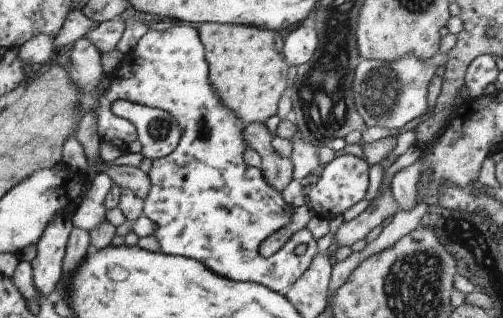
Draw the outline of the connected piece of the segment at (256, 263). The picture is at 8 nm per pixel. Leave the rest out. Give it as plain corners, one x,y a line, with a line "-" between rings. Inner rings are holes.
179,22
165,31
148,31
133,51
126,55
119,72
114,74
113,84
105,90
109,92
107,96
101,90
101,84
108,74
103,66
102,50
87,37
85,40
79,39
72,46
71,78
83,90
79,106
85,115
91,110
99,116
99,132
103,141
109,140
124,150
132,142
139,140
135,123
114,111
115,104
121,100
170,112
180,120
183,127
180,147
171,156
154,161
149,172
153,179
153,188
149,198
146,199
146,215
159,224
159,230
154,236
160,242
161,251
168,255
197,259
221,276
236,281
258,282
279,294
289,294
297,278
303,276
313,258
316,258
317,252
320,252
317,241
311,236
308,227
305,227
297,230
297,234
277,254
273,254
271,258
263,256
261,252
263,242
291,224
293,216
297,214
296,207
285,200
283,191
269,184
262,168
249,166
245,162
245,151
252,148
245,138
247,124
223,104
223,98
217,94
217,88
211,82
208,51
201,38
200,29
191,24
184,26
-
301,244
306,245
306,251
302,255
297,255
295,249

